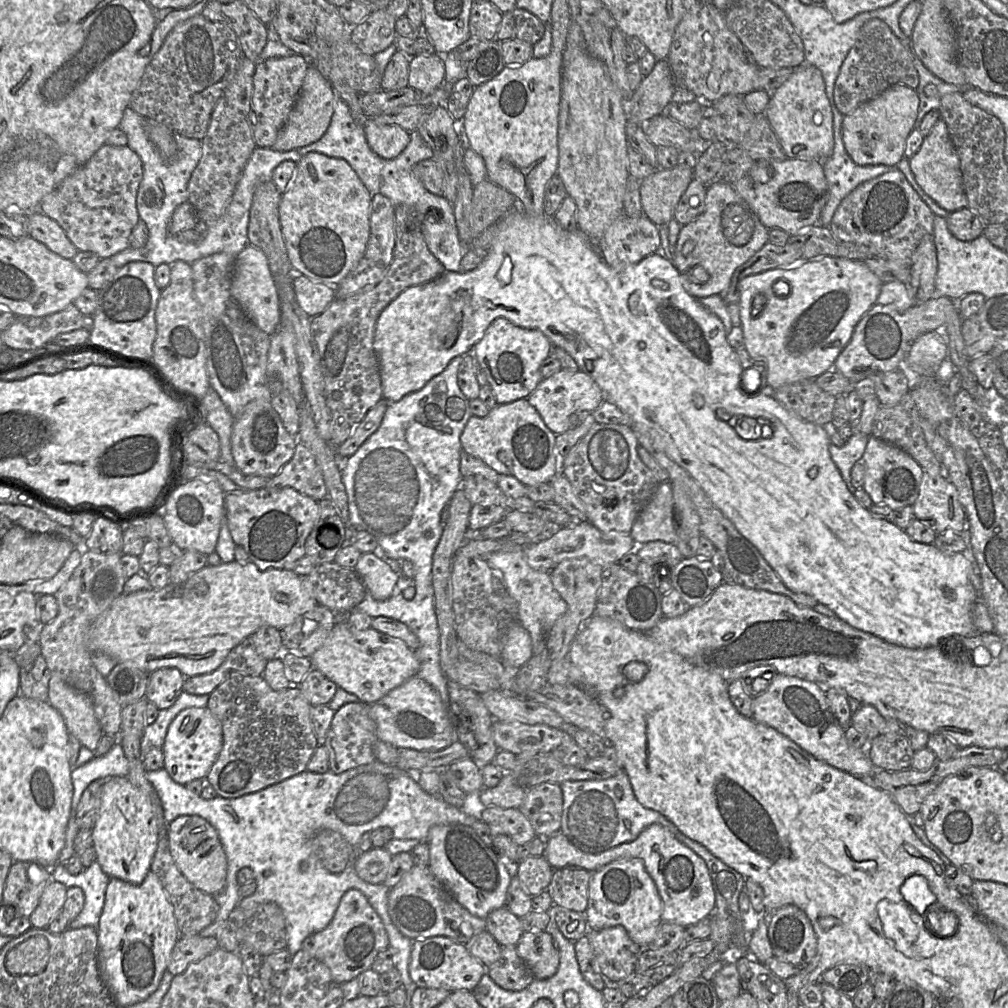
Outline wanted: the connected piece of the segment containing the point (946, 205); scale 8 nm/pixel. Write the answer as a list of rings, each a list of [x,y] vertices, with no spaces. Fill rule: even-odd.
[[[942,118],[935,123],[929,134],[924,137],[921,147],[909,161],[919,186],[940,207],[949,213],[968,207],[960,160],[949,135],[947,125]]]

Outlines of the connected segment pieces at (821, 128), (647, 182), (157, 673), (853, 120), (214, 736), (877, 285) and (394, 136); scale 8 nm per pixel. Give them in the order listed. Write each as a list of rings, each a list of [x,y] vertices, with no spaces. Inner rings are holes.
[[[810,64],[793,68],[789,79],[772,94],[765,115],[787,158],[823,163],[834,149],[833,112],[821,71]]]
[[[677,164],[671,169],[656,169],[644,178],[640,186],[644,215],[656,226],[668,224],[693,177],[694,169]]]
[[[174,667],[157,669],[149,674],[145,698],[159,710],[169,708],[184,691],[185,678]]]
[[[895,84],[875,98],[859,105],[843,117],[842,140],[846,152],[858,165],[896,166],[904,157],[908,136],[918,116],[918,93],[904,85]]]
[[[189,707],[179,712],[170,723],[162,746],[164,768],[181,785],[195,779],[206,779],[223,745],[220,721],[206,707]]]
[[[824,256],[822,258],[812,258],[795,268],[782,269],[775,268],[770,269],[759,274],[752,274],[745,277],[739,283],[740,298],[738,301],[740,307],[740,326],[743,330],[744,347],[749,355],[758,362],[763,362],[762,367],[766,368],[767,384],[771,390],[775,390],[783,385],[796,383],[803,380],[816,379],[823,373],[833,369],[835,360],[841,351],[850,341],[854,328],[859,320],[868,312],[868,310],[877,303],[877,297],[880,293],[883,282],[875,275],[862,260],[850,260],[846,258],[838,258],[832,256]],[[783,280],[788,283],[790,287],[790,293],[786,297],[778,297],[773,289],[773,285],[776,281]],[[757,294],[762,294],[766,298],[766,303],[763,310],[757,317],[751,316],[751,308],[754,297]]]
[[[374,118],[365,119],[363,129],[372,151],[384,159],[397,157],[410,141],[410,133],[401,126],[381,124]]]

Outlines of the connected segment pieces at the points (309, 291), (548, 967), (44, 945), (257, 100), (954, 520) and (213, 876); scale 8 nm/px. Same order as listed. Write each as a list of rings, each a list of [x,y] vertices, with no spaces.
[[[303,274],[295,275],[293,287],[299,306],[310,317],[322,313],[335,298],[334,287],[315,282]]]
[[[525,931],[516,948],[519,957],[529,967],[535,979],[548,979],[557,972],[560,955],[548,932]]]
[[[44,937],[29,938],[12,949],[6,957],[6,969],[12,975],[38,975],[49,961],[50,947]]]
[[[302,55],[272,57],[256,62],[253,75],[250,126],[257,147],[271,148],[277,135],[293,109],[309,66]]]
[[[923,471],[919,493],[912,505],[914,517],[936,533],[963,532],[967,516],[948,477]]]
[[[197,815],[179,816],[168,824],[170,853],[182,874],[199,890],[216,895],[226,885],[227,858],[216,829]]]

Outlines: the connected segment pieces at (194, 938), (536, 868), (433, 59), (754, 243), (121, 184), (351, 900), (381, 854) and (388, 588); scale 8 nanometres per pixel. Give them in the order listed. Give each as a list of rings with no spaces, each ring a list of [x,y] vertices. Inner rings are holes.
[[[200,934],[180,936],[167,968],[173,976],[183,973],[187,967],[219,948],[215,937],[202,937]]]
[[[544,856],[528,857],[510,866],[513,867],[514,874],[532,897],[548,889],[554,874],[554,868]]]
[[[415,55],[410,57],[408,86],[424,94],[437,89],[445,80],[443,55]]]
[[[718,182],[707,188],[704,210],[692,222],[680,229],[673,251],[673,266],[677,268],[685,290],[697,299],[722,296],[730,286],[734,271],[747,262],[769,241],[769,229],[759,220],[749,204],[735,191],[733,184]]]
[[[104,144],[84,165],[67,176],[41,201],[38,210],[55,220],[78,251],[90,251],[100,259],[130,246],[130,237],[140,220],[137,194],[143,178],[139,155],[128,145]]]
[[[357,889],[348,890],[342,896],[330,924],[308,936],[302,944],[302,949],[323,962],[330,969],[333,979],[340,984],[349,982],[370,969],[376,956],[387,948],[389,938],[381,918],[366,896]]]
[[[372,847],[360,852],[354,867],[357,875],[370,884],[382,884],[388,874],[392,855],[384,848]]]
[[[363,553],[355,568],[366,589],[376,600],[388,599],[400,577],[391,567],[374,553]]]

